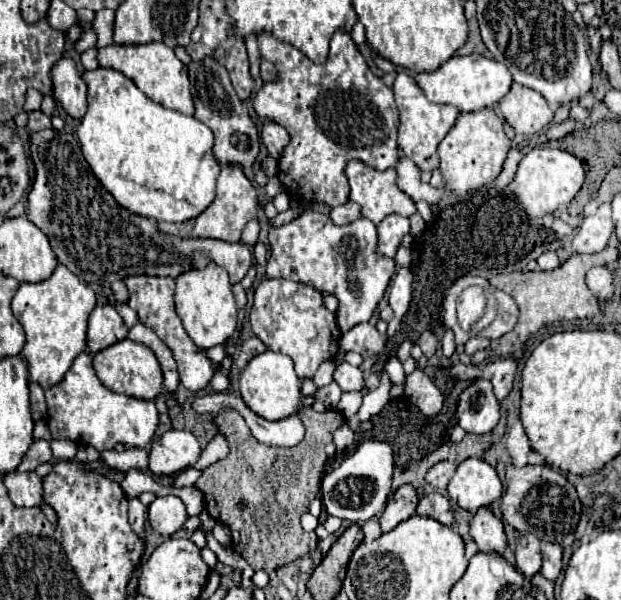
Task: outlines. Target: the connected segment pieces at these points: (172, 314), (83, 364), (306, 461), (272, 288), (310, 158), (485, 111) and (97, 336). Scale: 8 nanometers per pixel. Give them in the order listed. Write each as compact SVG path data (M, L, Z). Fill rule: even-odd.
M128 276L124 278L124 284L130 292L130 300L128 300L128 306L136 310L140 322L148 328L152 328L158 338L172 350L172 356L178 364L178 374L180 374L180 382L184 384L184 388L192 390L192 392L198 392L202 388L206 388L206 384L212 380L212 376L222 368L214 368L214 362L206 356L206 350L204 348L198 348L192 338L186 334L176 310L174 310L174 278L166 276Z
M82 352L66 376L46 390L48 402L48 428L52 438L70 438L76 444L90 444L96 450L112 450L116 444L144 448L152 442L158 426L158 410L152 400L138 400L106 388L94 368L92 356Z
M306 408L302 412L302 422L306 426L302 444L274 448L260 444L236 410L224 410L216 416L218 430L228 436L230 452L224 460L206 468L194 486L204 494L210 516L228 526L234 550L246 558L252 570L264 570L270 574L316 548L318 538L314 532L302 530L300 516L320 494L326 464L324 446L332 442L332 434L346 420L338 410L316 412L314 408ZM240 500L248 504L246 510L238 506Z
M278 278L262 280L256 288L250 326L268 350L288 354L294 360L300 378L312 378L324 360L334 360L342 336L336 324L336 314L324 306L322 294L316 288Z
M338 30L334 40L330 42L330 56L326 64L310 62L300 50L294 46L276 40L272 34L258 34L258 48L264 60L272 62L278 68L278 80L266 82L252 104L260 118L274 120L282 124L290 132L290 144L284 148L284 154L278 162L278 178L286 192L292 198L304 202L324 202L328 206L342 206L348 200L350 186L344 174L344 168L350 160L362 160L368 166L376 166L376 170L388 170L396 166L398 156L398 108L394 102L392 90L382 82L382 78L374 76L368 68L364 56L352 42L350 34Z
M482 108L478 112L462 112L438 146L440 172L446 180L446 188L464 198L470 190L490 186L502 172L502 164L510 150L510 138L502 130L502 120L492 108Z
M98 304L88 320L88 348L92 354L128 336L128 328L112 304Z

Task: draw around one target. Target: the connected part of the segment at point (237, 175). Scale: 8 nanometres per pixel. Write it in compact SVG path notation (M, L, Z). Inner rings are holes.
M224 166L220 170L218 178L218 192L214 202L194 220L186 220L180 224L170 224L170 222L158 222L158 230L164 234L174 234L180 238L218 238L224 242L240 242L242 228L256 218L256 208L258 208L258 196L252 186L252 182L244 176L240 166Z

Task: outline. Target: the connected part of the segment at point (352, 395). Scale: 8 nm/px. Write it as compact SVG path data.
M344 392L342 398L340 398L340 402L338 402L338 410L346 418L352 418L358 412L360 404L362 404L362 394L360 392Z

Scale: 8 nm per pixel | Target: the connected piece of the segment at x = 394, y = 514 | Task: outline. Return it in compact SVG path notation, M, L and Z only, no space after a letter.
M404 484L400 486L388 500L388 506L384 510L384 514L380 516L380 526L382 532L390 532L396 524L400 524L402 520L410 518L416 514L416 506L418 506L418 492L412 484Z

